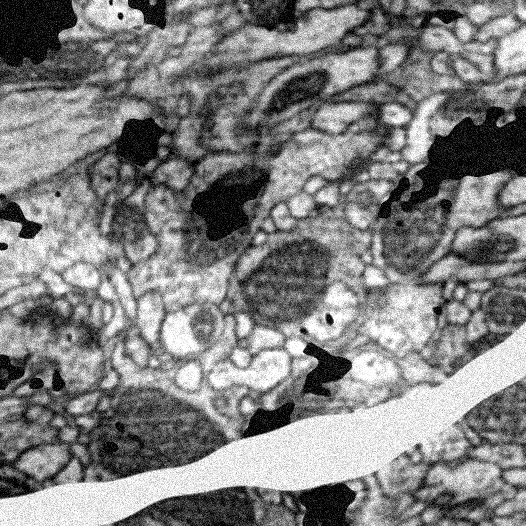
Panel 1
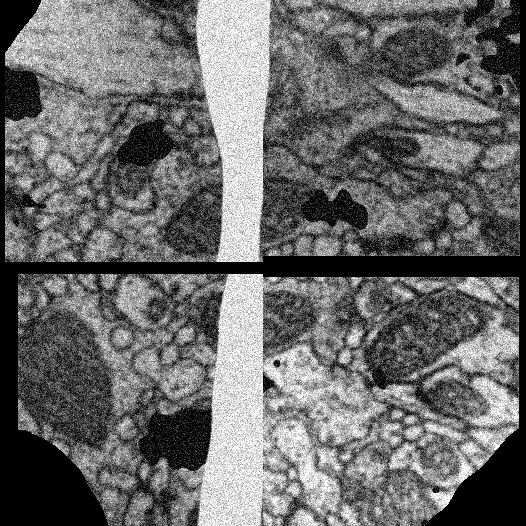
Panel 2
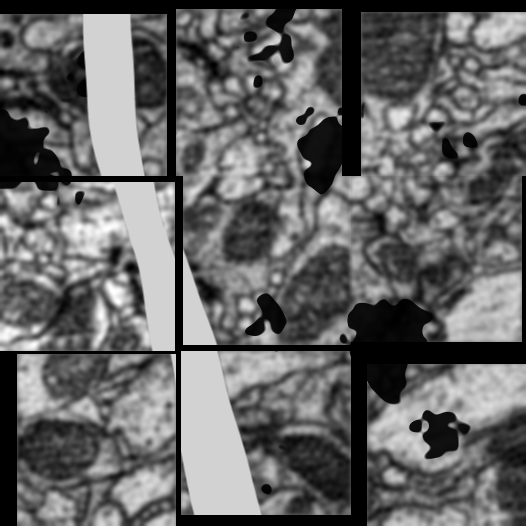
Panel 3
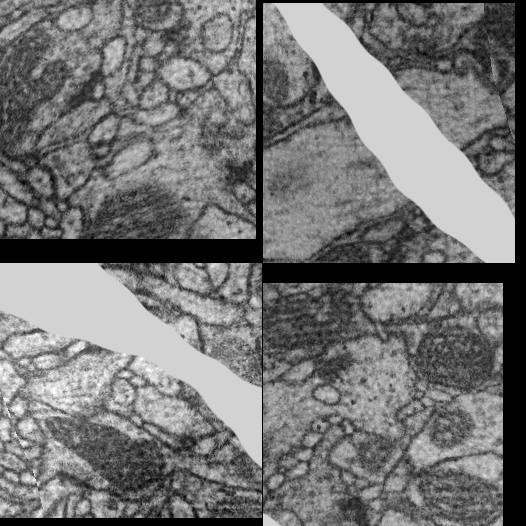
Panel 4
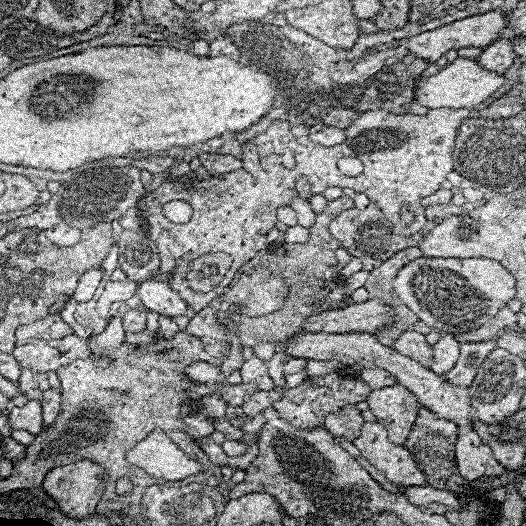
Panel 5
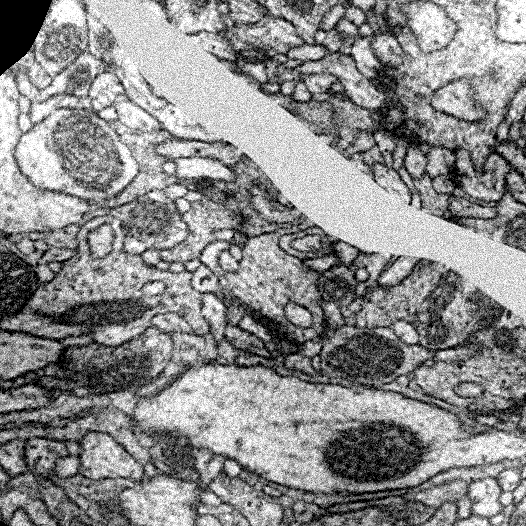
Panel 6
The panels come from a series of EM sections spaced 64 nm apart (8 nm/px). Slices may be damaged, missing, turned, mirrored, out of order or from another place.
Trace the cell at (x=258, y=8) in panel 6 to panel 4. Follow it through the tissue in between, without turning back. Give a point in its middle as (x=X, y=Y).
(x=123, y=394)

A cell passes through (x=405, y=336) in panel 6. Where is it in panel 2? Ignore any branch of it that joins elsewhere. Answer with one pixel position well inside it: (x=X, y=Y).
(x=61, y=167)

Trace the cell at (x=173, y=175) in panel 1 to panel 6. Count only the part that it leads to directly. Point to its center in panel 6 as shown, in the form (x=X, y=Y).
(x=240, y=338)

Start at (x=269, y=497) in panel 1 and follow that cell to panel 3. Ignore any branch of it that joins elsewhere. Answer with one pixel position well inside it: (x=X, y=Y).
(x=270, y=88)

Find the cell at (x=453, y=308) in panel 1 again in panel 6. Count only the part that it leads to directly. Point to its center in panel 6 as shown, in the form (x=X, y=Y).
(x=132, y=114)

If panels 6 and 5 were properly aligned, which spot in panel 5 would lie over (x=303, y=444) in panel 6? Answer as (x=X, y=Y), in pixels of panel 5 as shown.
(x=137, y=88)

